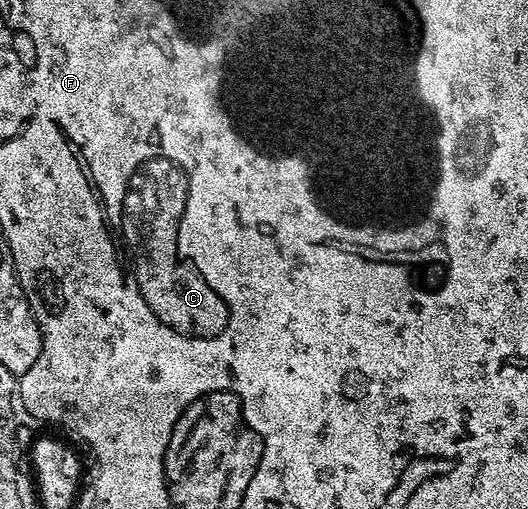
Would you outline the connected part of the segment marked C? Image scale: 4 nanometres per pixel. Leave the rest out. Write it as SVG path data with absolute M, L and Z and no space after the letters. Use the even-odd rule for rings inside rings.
M152 152L152 156L144 156L144 160L128 172L128 180L124 180L124 188L120 188L120 208L116 208L116 224L108 228L108 244L112 244L112 252L116 252L120 284L128 284L128 288L140 296L140 304L148 308L148 316L152 316L160 328L168 328L172 336L180 336L180 340L208 344L208 340L220 340L224 332L232 332L232 316L236 316L236 312L232 312L232 304L228 304L228 296L204 276L200 256L188 256L188 252L184 252L180 232L184 232L188 200L192 200L192 172L188 172L176 156L168 156L168 152Z

